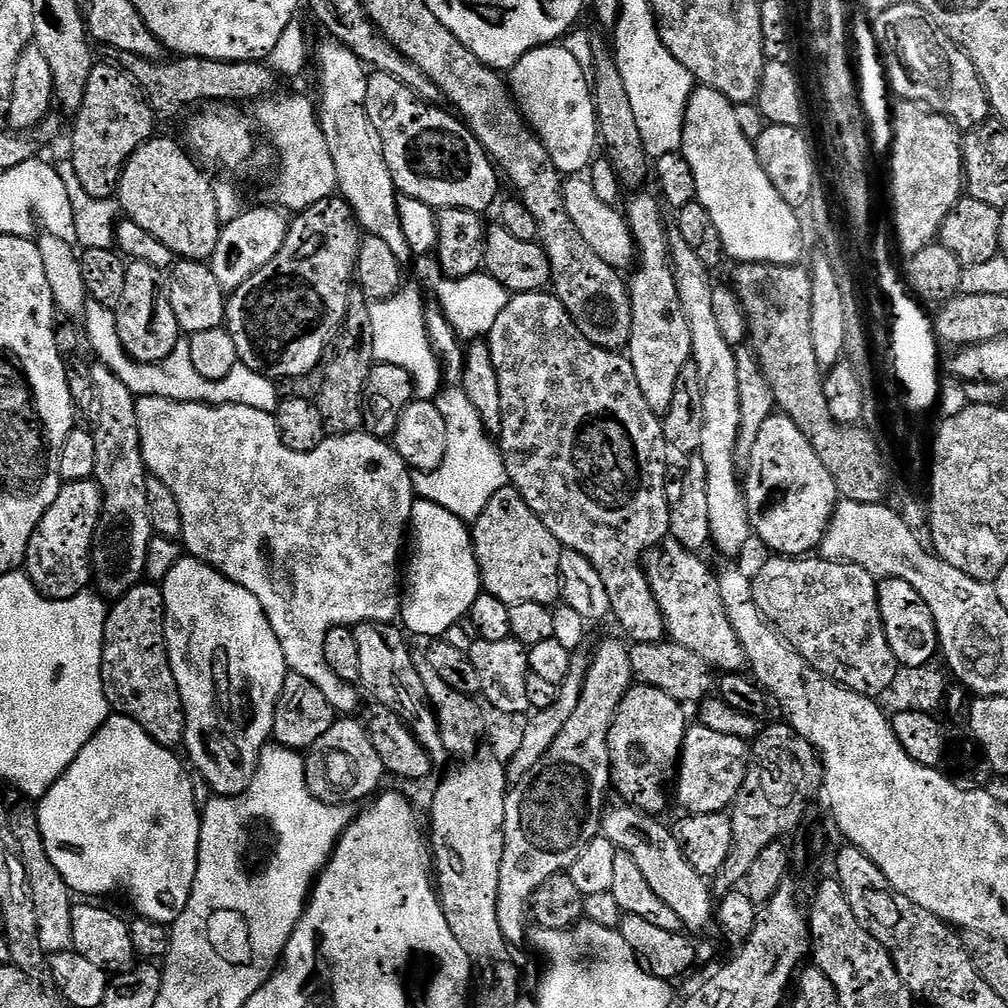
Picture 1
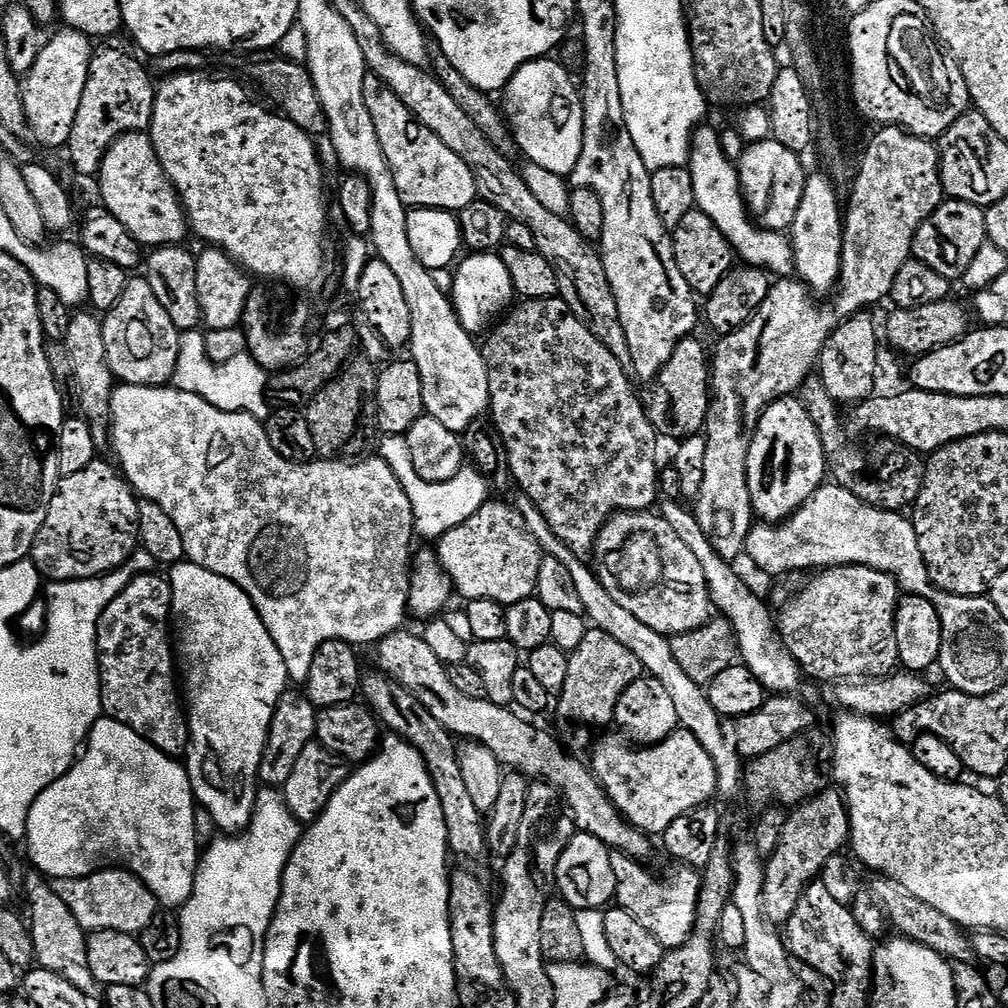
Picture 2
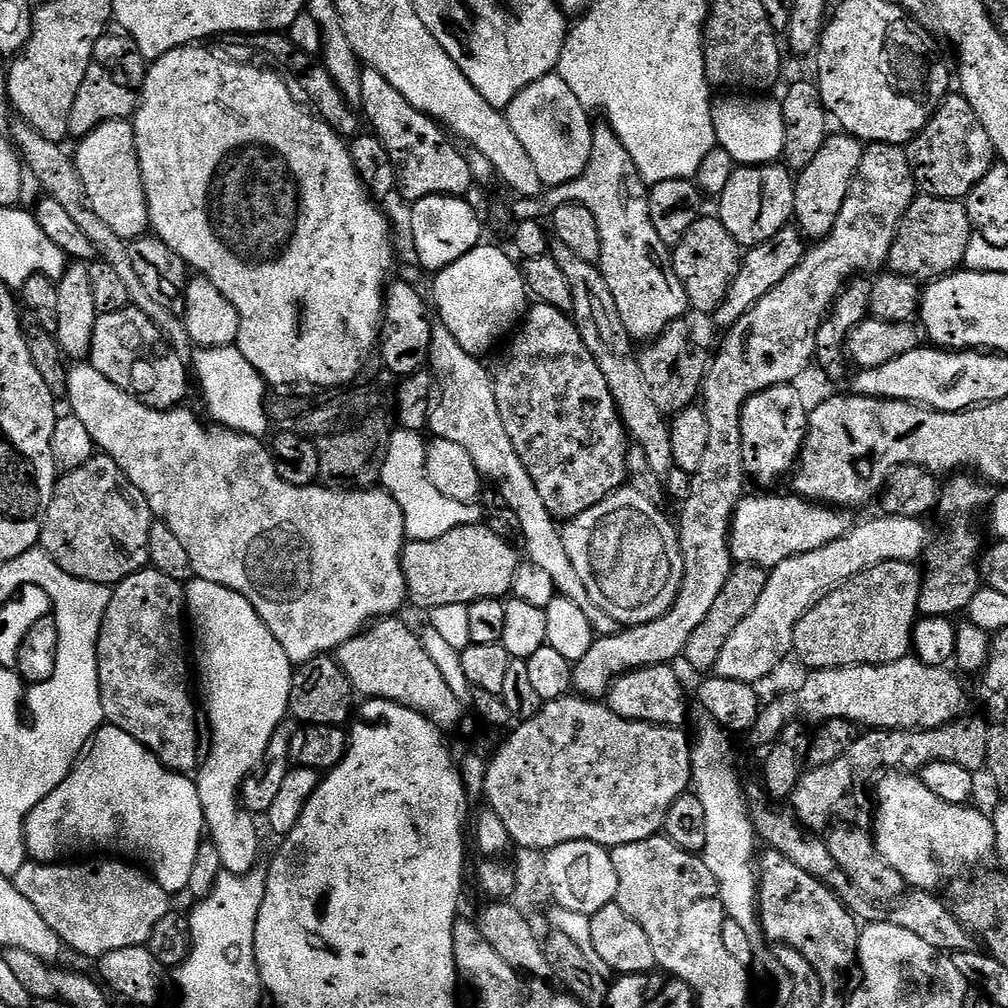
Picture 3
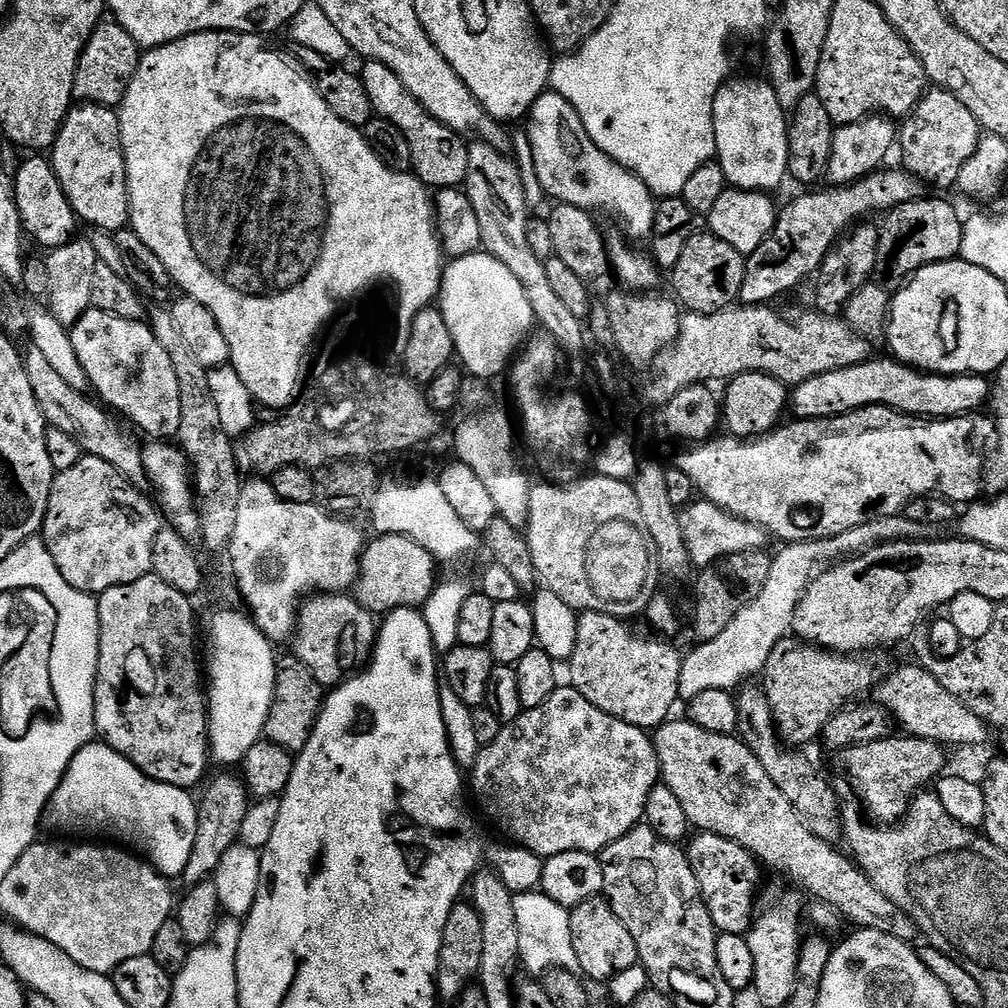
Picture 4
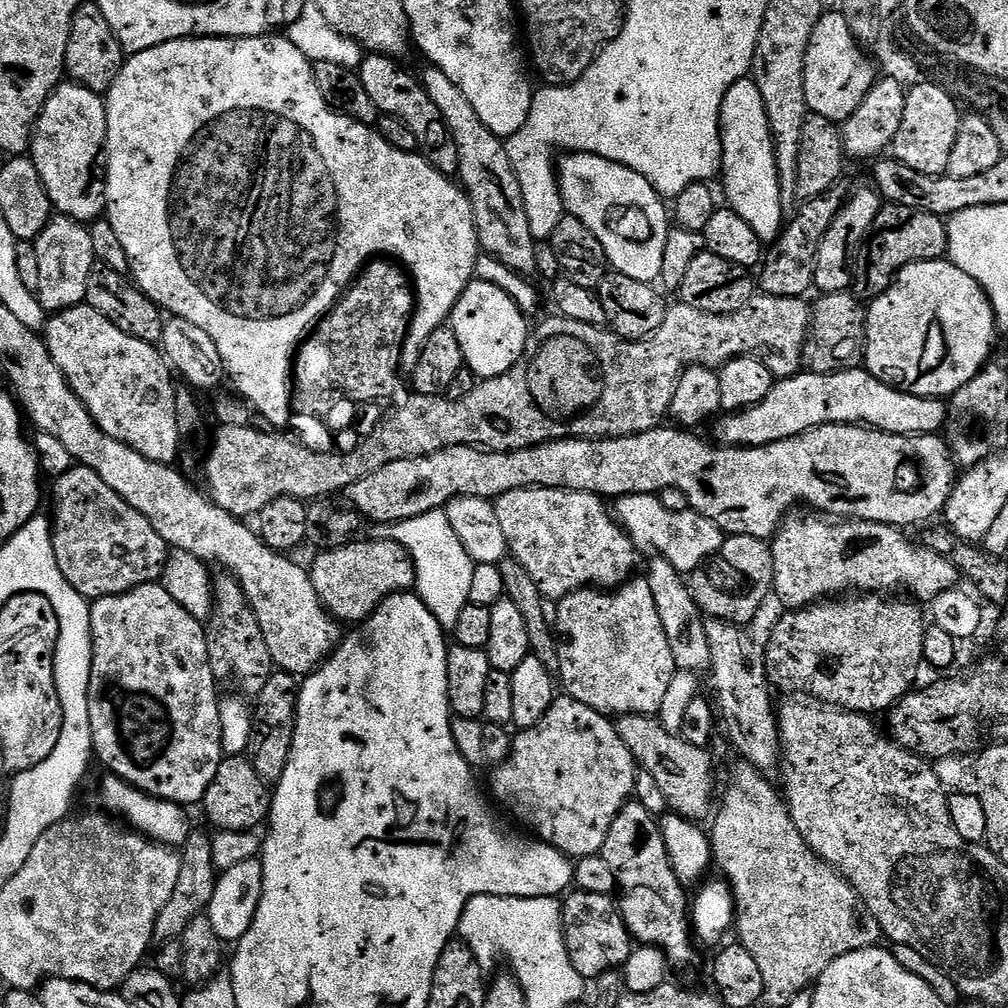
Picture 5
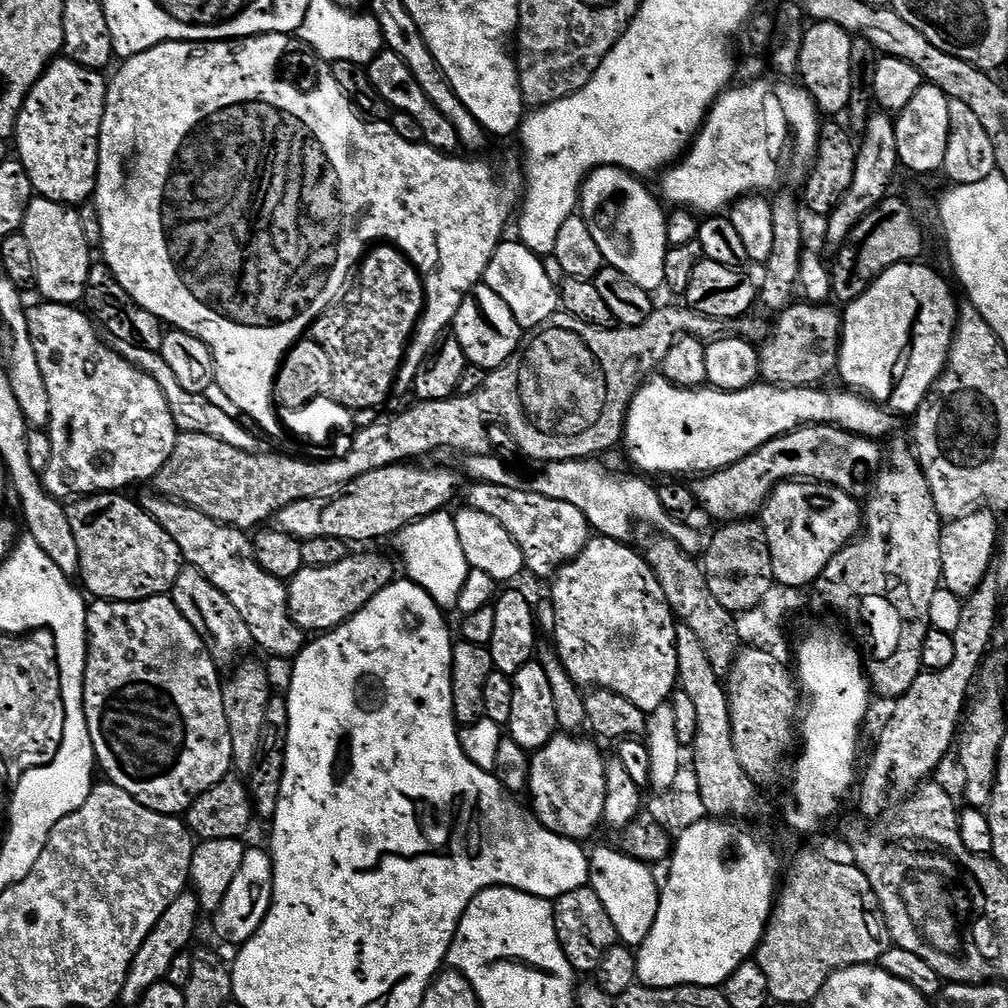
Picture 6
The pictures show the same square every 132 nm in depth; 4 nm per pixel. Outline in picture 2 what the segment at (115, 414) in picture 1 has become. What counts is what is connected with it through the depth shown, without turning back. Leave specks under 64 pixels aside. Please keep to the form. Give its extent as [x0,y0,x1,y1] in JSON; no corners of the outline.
[62,310,114,446]

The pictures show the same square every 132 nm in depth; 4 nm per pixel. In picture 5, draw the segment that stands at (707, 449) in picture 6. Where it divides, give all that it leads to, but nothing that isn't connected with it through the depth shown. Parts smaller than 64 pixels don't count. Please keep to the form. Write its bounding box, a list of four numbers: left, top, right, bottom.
[716,366,948,448]

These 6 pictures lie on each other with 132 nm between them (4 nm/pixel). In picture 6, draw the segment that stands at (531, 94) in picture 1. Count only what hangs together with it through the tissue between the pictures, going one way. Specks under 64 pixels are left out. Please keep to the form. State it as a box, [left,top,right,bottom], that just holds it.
[578,168,670,294]

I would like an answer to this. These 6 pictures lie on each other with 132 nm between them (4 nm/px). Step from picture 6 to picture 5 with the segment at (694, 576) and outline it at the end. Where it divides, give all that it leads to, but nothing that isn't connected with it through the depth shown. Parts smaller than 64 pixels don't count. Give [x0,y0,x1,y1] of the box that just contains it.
[706,619,781,773]

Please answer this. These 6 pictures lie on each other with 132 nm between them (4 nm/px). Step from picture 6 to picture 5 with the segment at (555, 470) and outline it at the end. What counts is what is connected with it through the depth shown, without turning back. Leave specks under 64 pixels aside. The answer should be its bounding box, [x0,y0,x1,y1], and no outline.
[614,494,721,574]

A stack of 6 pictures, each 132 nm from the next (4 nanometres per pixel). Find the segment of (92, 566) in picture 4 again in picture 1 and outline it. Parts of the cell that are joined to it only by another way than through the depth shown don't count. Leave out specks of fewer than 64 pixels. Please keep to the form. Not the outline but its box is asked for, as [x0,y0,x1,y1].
[23,479,103,600]

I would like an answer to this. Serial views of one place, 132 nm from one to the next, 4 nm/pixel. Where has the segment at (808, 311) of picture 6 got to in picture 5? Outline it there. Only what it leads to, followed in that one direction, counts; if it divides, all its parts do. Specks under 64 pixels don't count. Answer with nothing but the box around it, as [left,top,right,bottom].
[804,291,866,376]

